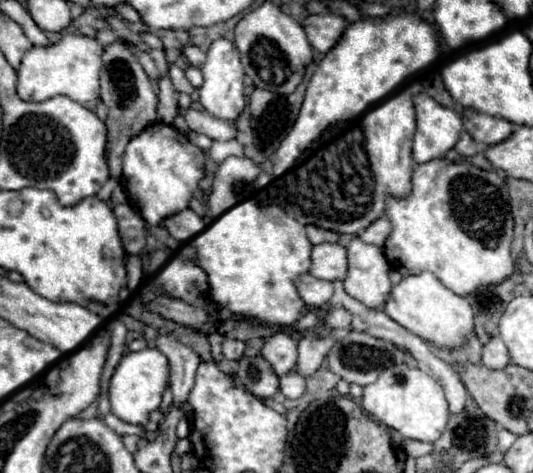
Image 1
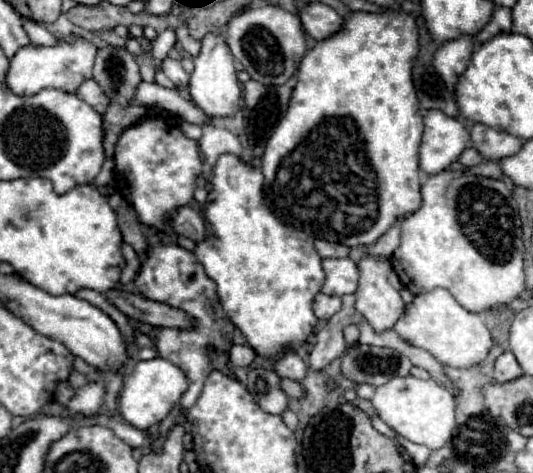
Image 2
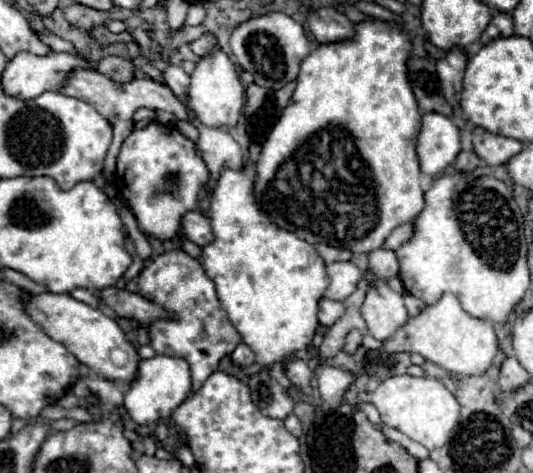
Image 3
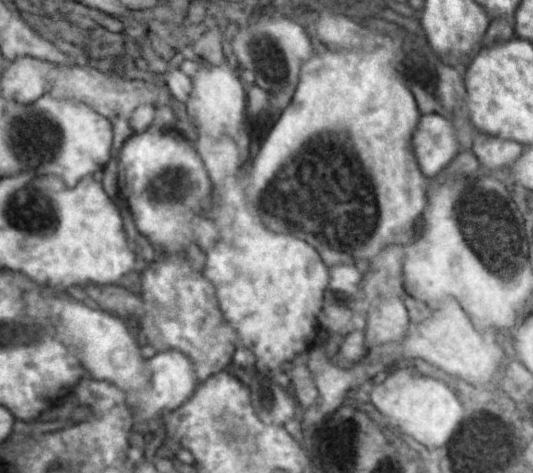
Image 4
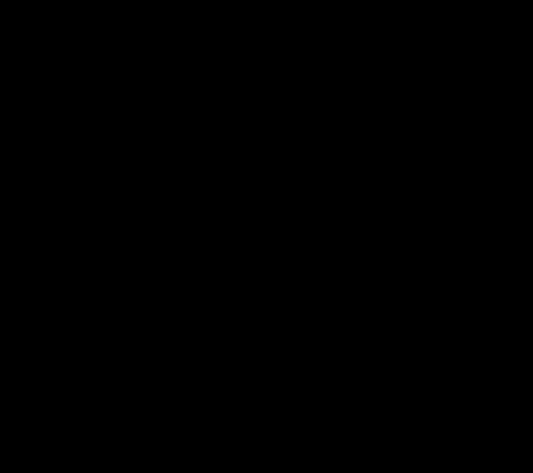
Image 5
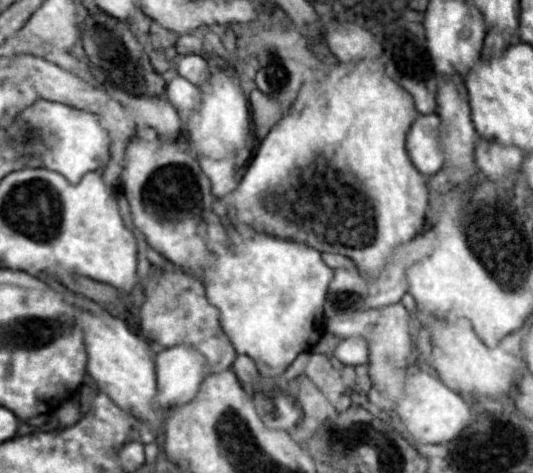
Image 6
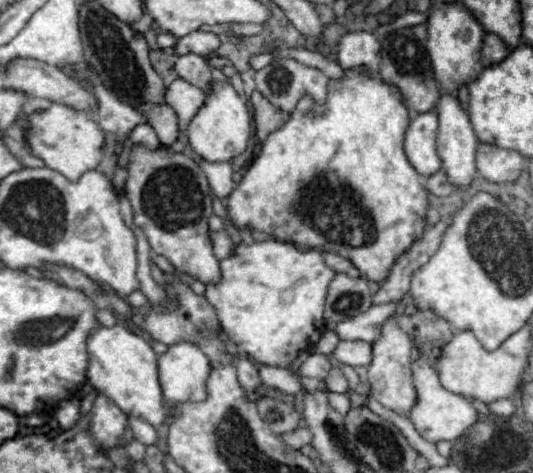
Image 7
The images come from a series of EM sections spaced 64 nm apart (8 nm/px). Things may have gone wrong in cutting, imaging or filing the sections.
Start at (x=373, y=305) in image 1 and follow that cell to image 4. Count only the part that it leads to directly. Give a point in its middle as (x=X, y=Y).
(x=388, y=321)

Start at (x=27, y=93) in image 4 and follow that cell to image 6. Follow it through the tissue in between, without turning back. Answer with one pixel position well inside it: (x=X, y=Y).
(x=1, y=105)

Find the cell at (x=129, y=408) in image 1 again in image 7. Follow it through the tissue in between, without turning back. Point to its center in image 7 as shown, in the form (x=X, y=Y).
(x=183, y=370)

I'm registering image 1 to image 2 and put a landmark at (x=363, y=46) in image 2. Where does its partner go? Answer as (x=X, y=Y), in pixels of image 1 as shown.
(x=374, y=62)

